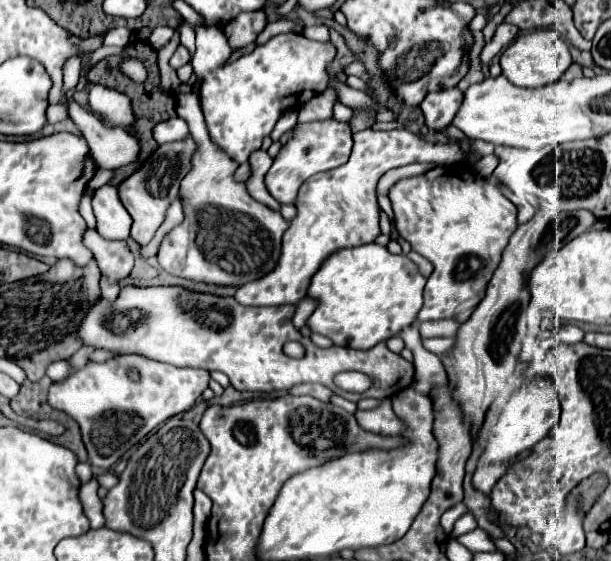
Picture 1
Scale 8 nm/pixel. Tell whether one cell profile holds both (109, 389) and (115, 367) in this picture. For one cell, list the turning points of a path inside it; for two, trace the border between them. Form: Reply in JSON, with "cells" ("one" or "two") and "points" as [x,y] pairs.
{"cells":"one","points":[[109,378]]}

